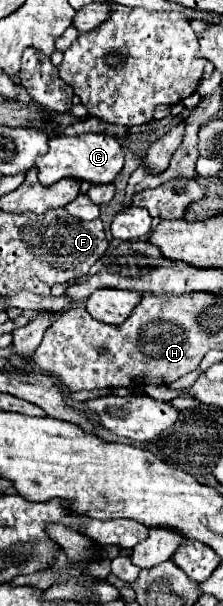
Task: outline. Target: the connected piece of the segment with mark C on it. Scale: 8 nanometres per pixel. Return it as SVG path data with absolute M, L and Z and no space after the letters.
M55 134L49 136L47 144L49 144L47 154L35 160L35 166L39 170L39 180L43 186L51 186L67 176L75 176L81 182L89 182L89 184L109 184L117 178L117 174L123 168L123 158L125 158L123 148L113 136L107 134L79 134L79 136Z

